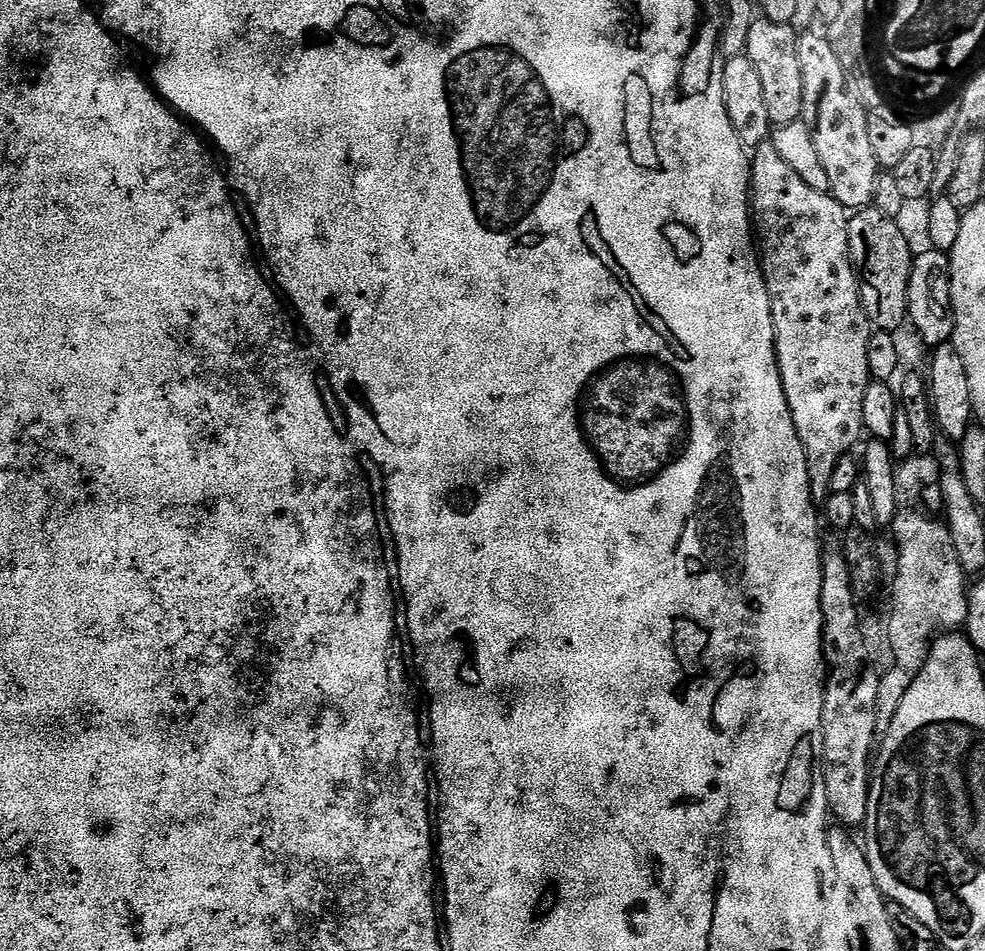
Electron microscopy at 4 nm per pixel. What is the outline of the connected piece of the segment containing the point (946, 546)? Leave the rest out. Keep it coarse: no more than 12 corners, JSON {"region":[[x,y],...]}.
{"region":[[909,511],[880,677],[887,729],[937,636],[968,623],[966,573],[943,523]]}

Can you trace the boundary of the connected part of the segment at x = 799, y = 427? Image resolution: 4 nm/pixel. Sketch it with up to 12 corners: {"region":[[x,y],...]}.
{"region":[[771,142],[750,215],[812,494],[864,432],[849,213]]}

